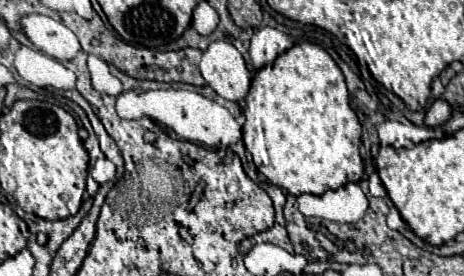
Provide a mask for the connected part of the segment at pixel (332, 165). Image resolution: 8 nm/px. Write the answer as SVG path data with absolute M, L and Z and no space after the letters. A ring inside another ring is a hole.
M310 42L296 44L290 50L286 50L282 56L278 56L278 60L274 60L274 64L266 66L266 68L260 68L254 74L252 84L250 84L250 92L246 96L244 118L246 118L246 122L242 126L242 142L244 142L246 150L252 154L252 162L256 166L256 170L260 174L264 174L268 178L268 182L280 186L282 190L286 190L292 196L298 196L302 192L320 196L320 194L324 194L330 188L340 188L340 186L344 186L348 182L358 182L362 178L362 174L364 174L364 164L362 164L362 158L360 158L360 134L362 134L362 126L358 122L356 112L350 108L350 100L348 100L348 90L346 90L344 76L342 76L340 68L336 66L336 62L332 60L332 56L326 50L322 50L320 46L316 46L316 44L310 44Z

